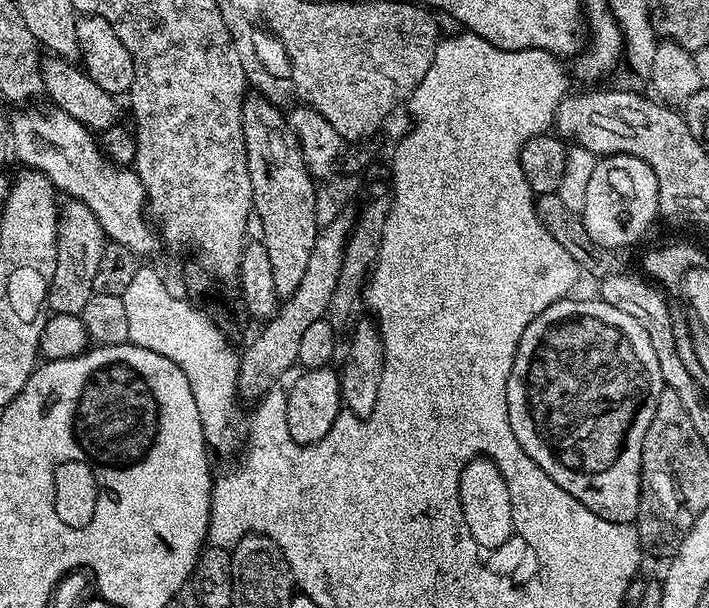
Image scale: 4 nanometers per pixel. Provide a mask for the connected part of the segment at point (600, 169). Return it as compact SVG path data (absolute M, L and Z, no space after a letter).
M606 156L597 159L590 182L586 187L586 202L582 211L582 219L590 238L602 248L609 250L621 250L627 244L640 240L644 231L652 224L652 219L658 216L660 199L658 198L658 182L654 170L642 162L637 156Z

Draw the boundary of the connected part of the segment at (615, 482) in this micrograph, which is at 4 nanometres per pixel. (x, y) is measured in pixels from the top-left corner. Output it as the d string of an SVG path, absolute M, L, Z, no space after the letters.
M599 298L572 299L559 300L542 310L542 314L526 326L518 342L506 386L510 430L514 430L518 446L522 446L529 458L542 466L566 494L578 498L578 502L598 518L632 524L640 505L642 438L646 438L646 430L650 430L658 394L665 388L662 370L658 370L650 334L646 334L634 318Z

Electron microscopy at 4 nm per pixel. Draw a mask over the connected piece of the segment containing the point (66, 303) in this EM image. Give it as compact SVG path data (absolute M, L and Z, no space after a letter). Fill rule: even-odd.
M69 199L67 203L68 205L66 205L65 208L63 205L58 212L58 219L56 222L56 265L54 266L54 278L50 282L50 290L48 291L48 299L46 301L47 307L49 309L52 308L51 311L56 314L59 314L61 310L78 310L80 312L86 306L86 294L94 294L92 290L92 287L94 286L94 274L98 271L98 261L102 258L102 250L104 249L106 243L104 228L98 222L98 218L95 214L91 212L91 210L89 210L81 200ZM70 286L72 286L72 292L76 292L76 290L74 290L74 286L78 288L78 296L76 296L76 298L66 298L66 296L64 296L64 294L68 294Z

